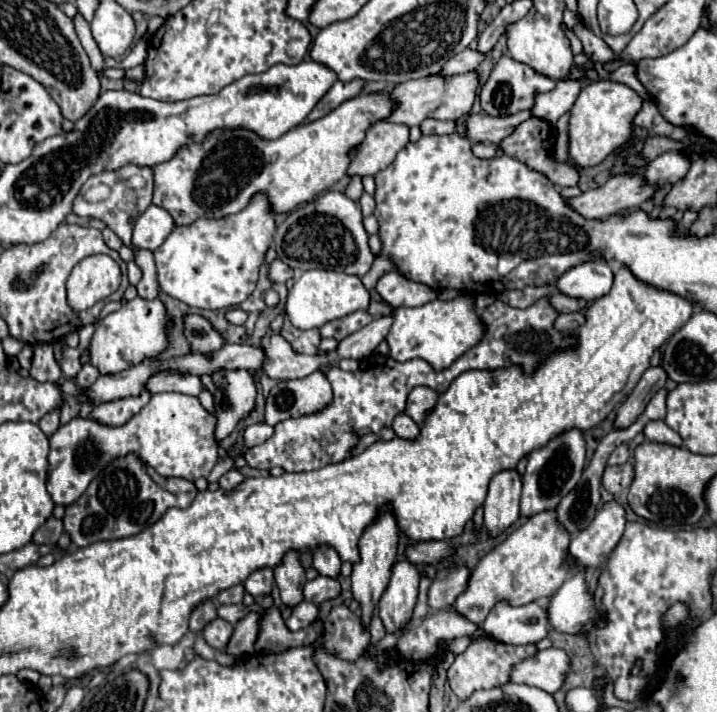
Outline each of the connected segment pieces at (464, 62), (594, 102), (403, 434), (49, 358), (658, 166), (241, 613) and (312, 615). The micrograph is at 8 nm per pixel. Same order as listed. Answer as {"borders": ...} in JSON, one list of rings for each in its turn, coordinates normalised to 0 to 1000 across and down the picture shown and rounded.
{"borders":[[[[650,67],[647,73],[636,76],[633,81],[628,81],[628,87],[622,87],[622,93],[616,96],[616,104],[647,104],[656,98],[664,98],[664,93],[678,81],[678,76]]],[[[823,115],[806,132],[795,163],[795,222],[812,233],[831,233],[865,211],[884,191],[884,163],[895,154],[895,138],[865,115]]],[[[555,581],[547,593],[547,604],[552,607],[555,615],[566,615],[566,618],[577,618],[583,615],[583,604],[586,598],[569,584],[569,581]]],[[[70,480],[47,486],[42,528],[53,537],[81,537],[86,528],[86,520],[75,503],[75,486]]],[[[927,213],[909,226],[895,244],[901,247],[904,256],[929,261],[954,250],[960,236],[962,236],[962,222],[947,215]]],[[[307,848],[304,851],[304,867],[310,867],[324,878],[343,865],[343,862],[346,862],[346,854],[340,848],[318,848],[318,851]]],[[[421,846],[421,848],[416,848],[416,851],[410,854],[407,865],[399,871],[399,882],[407,885],[407,888],[413,888],[413,885],[418,885],[418,882],[427,882],[427,879],[432,879],[432,876],[444,868],[444,860],[446,860],[446,857],[444,857],[441,848]]]]}

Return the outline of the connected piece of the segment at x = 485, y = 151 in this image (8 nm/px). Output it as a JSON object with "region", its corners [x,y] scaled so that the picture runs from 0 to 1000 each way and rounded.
{"region":[[[661,199],[658,202],[658,213],[667,222],[689,222],[692,219],[692,211],[695,211],[692,202],[675,202],[675,199]]]}

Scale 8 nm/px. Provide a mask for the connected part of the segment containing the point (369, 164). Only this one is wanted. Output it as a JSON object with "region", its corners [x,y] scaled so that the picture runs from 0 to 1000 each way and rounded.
{"region":[[[541,169],[527,171],[510,185],[508,199],[497,208],[485,244],[522,247],[524,242],[541,236],[552,216],[569,202],[569,177],[550,174]]]}

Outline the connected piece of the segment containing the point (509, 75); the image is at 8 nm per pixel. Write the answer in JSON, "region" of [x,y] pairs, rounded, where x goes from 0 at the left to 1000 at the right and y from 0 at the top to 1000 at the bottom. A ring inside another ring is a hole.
{"region":[[[700,79],[697,87],[692,90],[692,96],[686,98],[683,110],[675,115],[675,121],[669,126],[669,146],[672,146],[672,154],[683,163],[711,163],[725,154],[742,154],[748,132],[759,132],[773,124],[775,124],[775,115],[770,110],[762,110],[762,107],[745,101],[739,93],[720,87],[711,79]]]}

